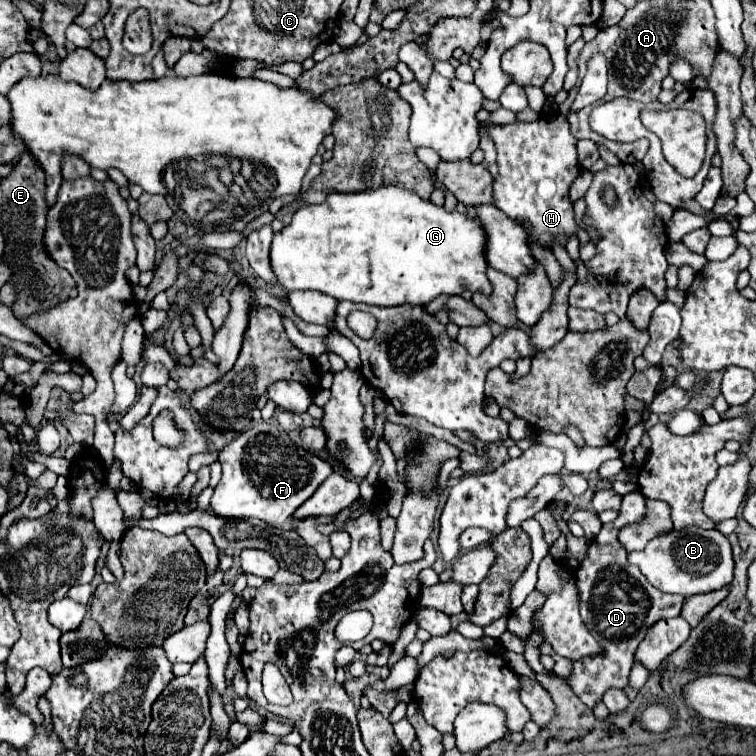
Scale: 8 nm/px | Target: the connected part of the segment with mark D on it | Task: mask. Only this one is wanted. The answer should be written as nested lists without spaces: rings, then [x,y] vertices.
[[[640,489],[622,497],[618,517],[612,523],[602,525],[598,537],[590,541],[588,557],[580,563],[576,573],[582,601],[582,621],[602,647],[602,653],[578,659],[574,663],[572,677],[568,679],[568,685],[588,707],[594,707],[606,689],[624,689],[628,685],[628,673],[634,665],[634,651],[646,637],[646,631],[660,619],[678,617],[684,603],[682,595],[668,595],[658,591],[634,565],[628,565],[628,551],[616,539],[618,531],[626,523],[634,523],[644,517],[644,497],[638,491]]]

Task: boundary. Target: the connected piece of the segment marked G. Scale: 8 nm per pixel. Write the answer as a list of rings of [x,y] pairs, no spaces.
[[[388,185],[388,187],[380,187],[380,189],[370,189],[370,191],[364,191],[364,193],[330,193],[326,197],[326,201],[320,203],[320,205],[300,207],[294,213],[290,225],[286,225],[280,233],[274,235],[274,241],[272,241],[272,247],[270,247],[270,265],[272,265],[272,271],[278,277],[280,285],[286,291],[296,291],[296,289],[300,289],[300,291],[322,291],[324,295],[330,295],[338,301],[348,299],[348,301],[354,301],[354,303],[368,303],[368,305],[380,305],[380,307],[392,307],[392,305],[404,305],[404,303],[426,305],[440,293],[460,295],[462,289],[468,289],[472,293],[482,291],[482,293],[488,295],[492,291],[492,285],[486,277],[488,263],[486,263],[486,257],[484,257],[484,245],[486,245],[484,231],[474,219],[470,219],[470,217],[466,217],[458,211],[448,213],[444,207],[438,207],[432,201],[426,201],[426,199],[418,197],[408,189]]]

